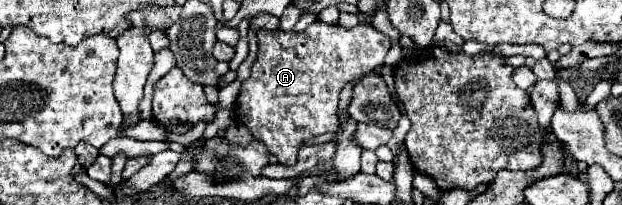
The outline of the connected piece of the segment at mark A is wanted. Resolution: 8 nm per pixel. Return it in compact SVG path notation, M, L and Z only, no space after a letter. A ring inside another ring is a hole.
M316 21L304 31L258 31L258 57L252 63L250 77L242 83L238 101L234 105L234 119L246 125L254 139L268 147L270 155L276 155L278 163L294 165L298 161L300 147L318 135L334 133L338 129L338 95L342 87L362 73L370 73L374 67L384 65L384 57L392 47L390 37L376 31L370 25L358 23L352 29L340 25L328 25Z

